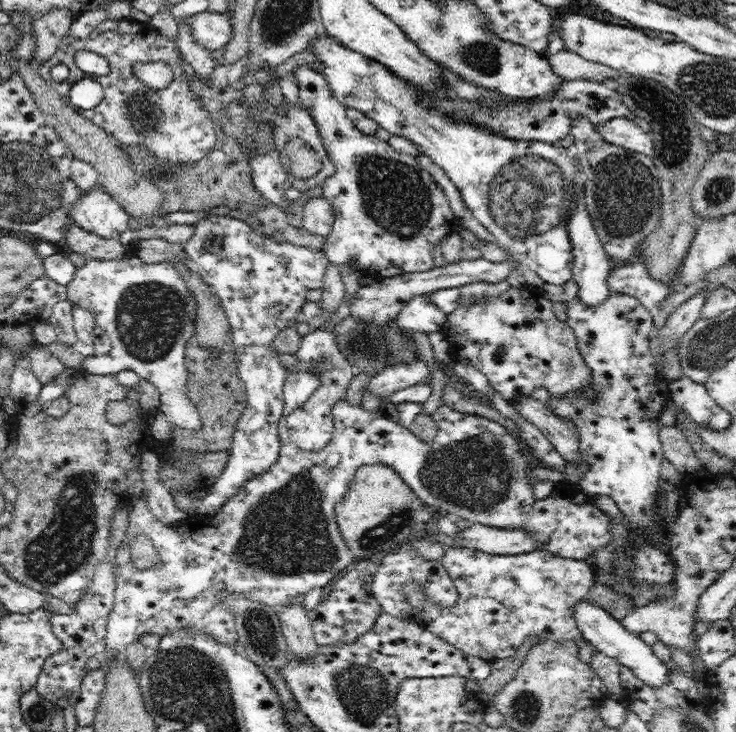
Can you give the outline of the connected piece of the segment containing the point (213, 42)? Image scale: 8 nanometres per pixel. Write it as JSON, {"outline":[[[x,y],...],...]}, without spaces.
{"outline":[[[208,10],[189,16],[189,27],[195,42],[211,51],[224,48],[233,33],[231,14]]]}

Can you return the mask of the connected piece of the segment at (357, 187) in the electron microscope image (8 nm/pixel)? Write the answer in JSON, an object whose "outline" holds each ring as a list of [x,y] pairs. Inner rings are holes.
{"outline":[[[308,65],[298,67],[294,73],[298,79],[299,101],[316,121],[324,148],[336,167],[336,172],[323,184],[323,196],[328,199],[335,214],[332,230],[323,248],[328,261],[339,266],[356,264],[360,273],[374,280],[435,268],[432,252],[442,238],[451,234],[455,218],[444,189],[415,156],[397,151],[388,141],[358,130],[347,117],[347,107],[333,95],[323,73]]]}

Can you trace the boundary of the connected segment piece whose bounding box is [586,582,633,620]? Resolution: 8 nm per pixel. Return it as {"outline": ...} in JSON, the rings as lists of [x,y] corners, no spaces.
{"outline":[[[595,582],[590,588],[586,601],[602,607],[610,616],[622,620],[624,616],[633,610],[632,598],[628,595],[622,595],[618,591],[614,591],[612,587],[604,585],[604,583]]]}

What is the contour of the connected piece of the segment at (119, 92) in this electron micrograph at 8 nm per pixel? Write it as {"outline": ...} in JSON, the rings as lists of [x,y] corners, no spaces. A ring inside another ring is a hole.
{"outline":[[[133,18],[106,20],[95,26],[86,38],[78,38],[68,34],[58,45],[54,56],[40,64],[38,71],[41,77],[56,89],[64,102],[70,103],[69,90],[81,78],[88,76],[77,67],[75,54],[78,50],[88,50],[108,63],[108,69],[100,75],[90,75],[101,84],[103,99],[98,106],[90,110],[75,107],[76,112],[84,115],[96,126],[103,128],[112,136],[117,144],[144,145],[156,157],[166,159],[180,165],[190,165],[197,160],[212,155],[216,145],[214,123],[204,109],[199,98],[189,91],[187,74],[182,69],[181,61],[175,44],[149,22],[138,22]],[[164,61],[174,73],[173,80],[164,90],[150,89],[135,76],[133,67],[138,62]],[[56,64],[66,64],[69,77],[64,82],[56,82],[50,74],[50,69]]]}

